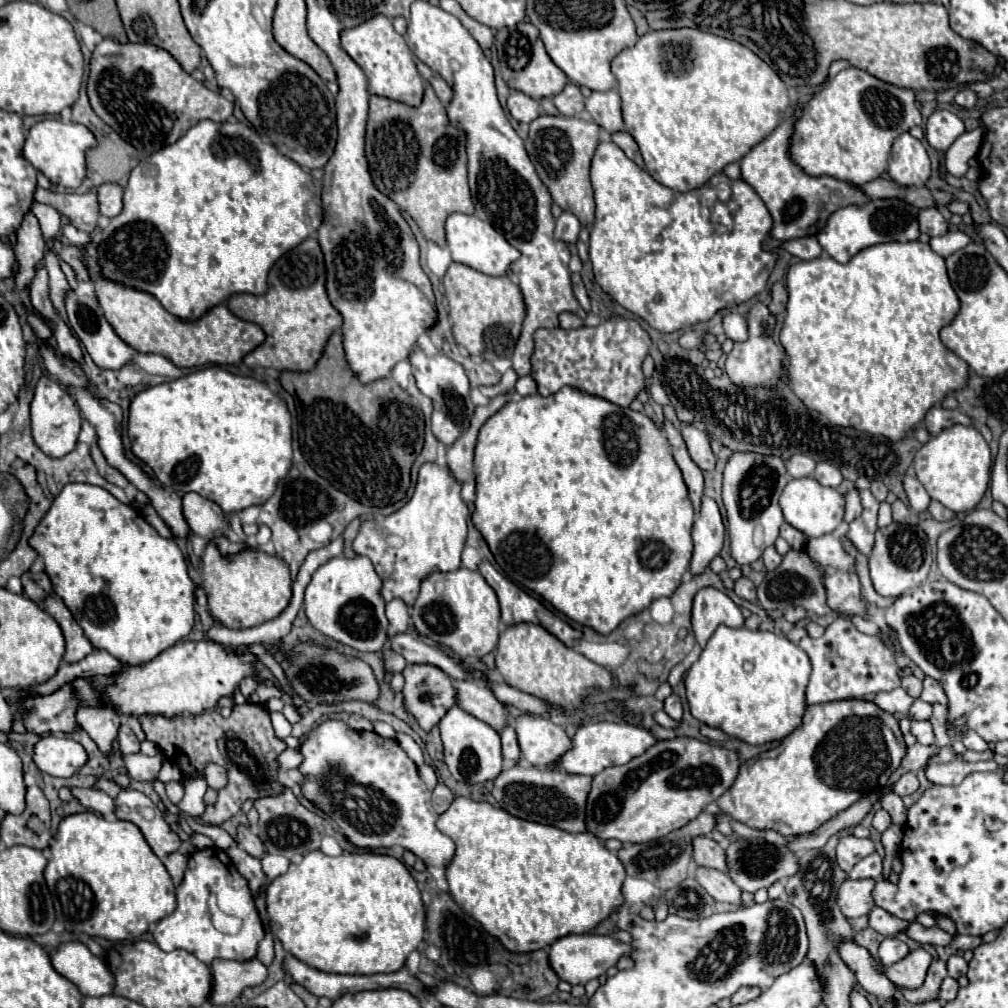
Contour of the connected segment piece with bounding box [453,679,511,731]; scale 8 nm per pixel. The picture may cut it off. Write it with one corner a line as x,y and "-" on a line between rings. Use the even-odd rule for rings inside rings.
455,679
453,689
455,689
457,705
469,715
491,725
495,731
501,731
501,725
505,725
505,721
511,723
511,715
507,713
505,705
501,705
493,697
493,693
489,693
489,689
485,689
483,685
477,685
477,681

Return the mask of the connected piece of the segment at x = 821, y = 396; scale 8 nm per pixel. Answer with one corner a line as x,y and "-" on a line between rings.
921,241
879,243
879,245
871,245
867,249
861,249
847,263
837,263
829,255
821,255
821,257
811,259
811,261
799,261
799,263
791,265
789,271
787,271
787,291
789,291
787,315
785,315
785,321
783,321
783,329
779,333
779,343
783,345
783,349
789,357
789,367
787,367
789,369
789,385
793,389
793,393
797,393
797,397
805,403
805,407
817,409
821,415
829,417
829,421
833,421
833,425
853,427
853,429
861,429
865,433
893,437
893,439
905,437
907,433
913,431
915,425
919,425
923,421
925,413
935,403
939,403
947,393
965,387
967,375
969,375
967,363
961,361
939,339
941,327
949,325
949,321
953,321
953,317
957,315
959,299
957,299
957,295
955,295
955,291
949,283
945,259
941,255
937,255
929,247
929,243
921,243

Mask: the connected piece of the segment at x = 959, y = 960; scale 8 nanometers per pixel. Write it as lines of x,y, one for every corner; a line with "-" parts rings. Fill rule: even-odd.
953,955
947,959
947,971
953,979
957,979
957,977
967,973
967,961
961,955

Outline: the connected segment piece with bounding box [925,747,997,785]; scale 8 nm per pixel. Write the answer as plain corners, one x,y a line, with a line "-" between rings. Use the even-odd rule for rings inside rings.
941,747
929,757
925,777
935,785
959,785
969,773
993,771
993,769
997,769
995,761
953,763
953,747

